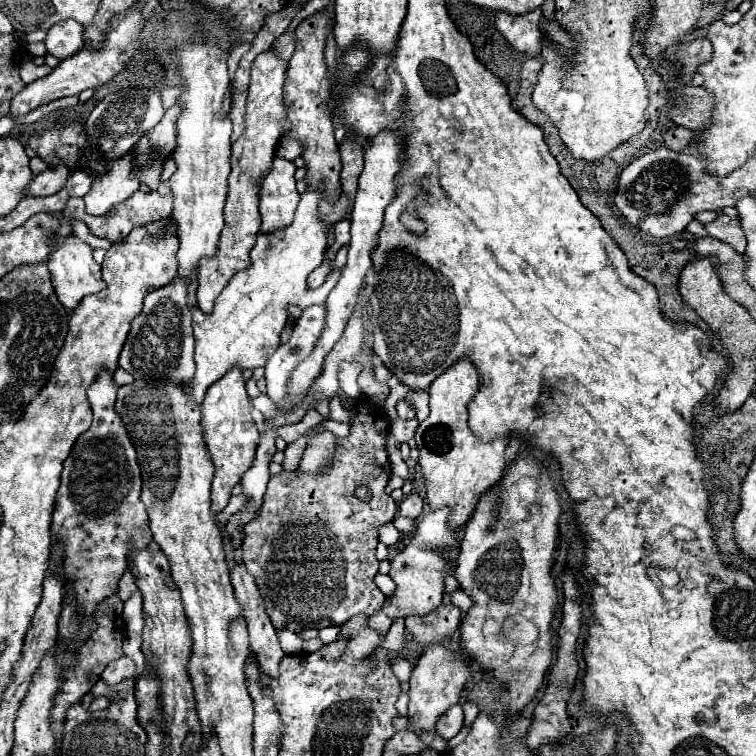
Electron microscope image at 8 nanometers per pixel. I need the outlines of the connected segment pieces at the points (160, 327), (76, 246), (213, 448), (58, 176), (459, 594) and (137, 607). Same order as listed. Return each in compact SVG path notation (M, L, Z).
M175 279L173 283L149 293L143 311L131 321L129 337L119 355L119 367L135 379L169 379L185 383L193 377L193 329L191 311L187 307L187 285L189 279Z
M53 237L53 247L55 251L49 255L49 271L51 271L51 281L55 287L55 293L59 301L65 305L65 309L73 311L81 303L85 295L97 293L105 289L105 281L101 277L101 265L95 263L93 259L93 249L83 243L79 237Z
M239 369L229 371L209 387L205 401L201 403L201 423L203 423L203 441L215 465L215 477L211 485L213 513L221 513L231 497L231 489L239 483L241 475L251 467L259 437L257 425L251 417L251 397L245 391L245 379Z
M65 165L49 167L47 171L33 177L33 181L29 183L29 195L35 195L35 197L53 195L65 185L67 177L69 177L69 169L65 169Z
M457 589L457 591L453 591L453 593L451 593L451 603L453 603L453 605L457 605L461 611L467 611L467 609L473 605L473 603L471 603L471 599L469 599L461 589Z
M141 591L133 593L133 595L125 601L123 619L125 619L125 625L127 625L129 631L137 631L137 633L141 633L141 629L143 629L143 611L141 611L141 605L143 605Z

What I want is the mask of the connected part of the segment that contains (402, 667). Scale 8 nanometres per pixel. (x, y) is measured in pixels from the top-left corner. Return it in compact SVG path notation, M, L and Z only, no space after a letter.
M391 659L391 669L399 681L407 681L411 677L411 663L407 659Z

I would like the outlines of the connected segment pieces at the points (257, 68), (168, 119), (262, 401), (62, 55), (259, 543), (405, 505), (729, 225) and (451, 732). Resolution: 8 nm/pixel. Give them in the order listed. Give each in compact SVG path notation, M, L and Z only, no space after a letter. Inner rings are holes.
M265 51L253 61L251 83L249 83L249 101L245 105L245 133L233 143L231 151L231 175L227 201L223 209L225 227L221 231L221 241L217 243L217 257L209 257L209 261L201 261L197 271L199 289L197 289L197 307L205 313L213 311L215 299L221 289L229 283L229 279L251 265L249 251L255 245L255 237L259 231L259 201L257 201L257 181L265 177L265 169L273 163L277 143L281 139L281 129L285 125L285 105L283 105L283 83L285 83L287 63L281 61L271 51Z
M177 105L165 111L163 119L147 131L149 137L149 157L153 161L161 161L161 165L173 155L173 149L177 149Z
M259 395L257 399L253 399L253 405L255 405L255 409L259 409L265 417L273 417L273 413L275 413L275 405L273 405L273 401L271 401L267 395Z
M61 21L61 25L53 25L49 29L45 47L57 59L67 59L81 49L81 33L83 29L81 25L77 25L77 21Z
M367 397L355 399L353 405L345 409L349 409L353 419L351 433L349 437L335 441L331 467L319 475L307 475L303 471L281 471L279 475L271 477L257 521L251 521L245 527L243 561L249 573L255 577L257 587L261 589L265 611L269 613L275 629L289 629L299 633L305 625L317 629L343 625L353 615L373 615L385 603L385 595L379 591L373 577L379 569L379 559L375 557L375 547L379 543L377 531L383 523L393 521L397 511L393 497L385 493L385 485L391 479L391 465L387 459L389 417L377 415L379 407L375 407ZM359 485L367 485L371 489L369 503L363 503L355 497L353 491Z
M409 493L401 503L399 503L399 515L417 519L423 511L423 499L417 493Z
M719 215L713 223L705 225L707 233L715 239L721 239L723 243L731 245L735 249L735 253L743 253L745 251L745 235L743 235L743 229L741 229L741 223L739 219L731 219L727 215Z
M455 705L451 707L443 717L439 718L439 721L436 725L436 730L438 735L443 737L445 741L453 739L461 727L464 725L464 713L461 705Z

